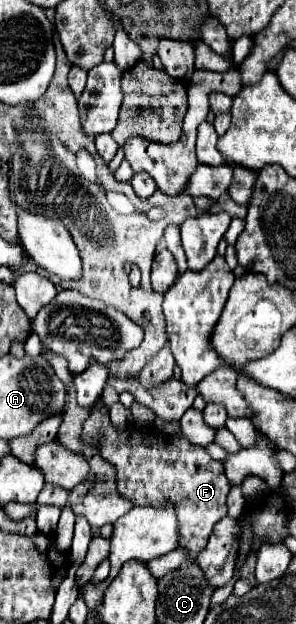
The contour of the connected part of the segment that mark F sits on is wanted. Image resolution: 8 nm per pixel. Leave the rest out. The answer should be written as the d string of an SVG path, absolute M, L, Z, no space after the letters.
M94 410L84 422L82 438L94 444L94 438L102 436L102 456L116 466L118 492L130 498L138 506L158 506L164 500L172 500L178 510L180 546L194 558L208 542L212 528L226 516L226 494L230 482L224 474L222 462L208 456L202 446L190 444L184 436L158 434L152 426L130 426L122 432L110 424L108 410Z

